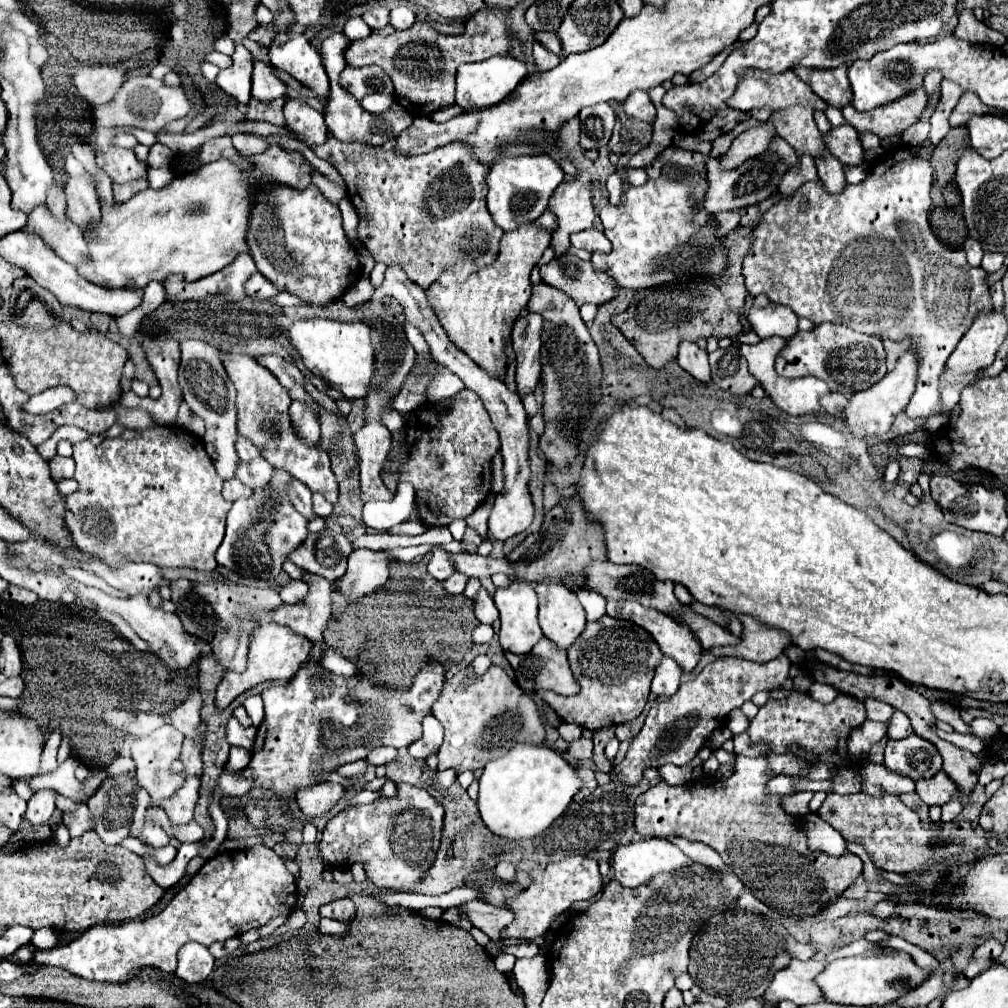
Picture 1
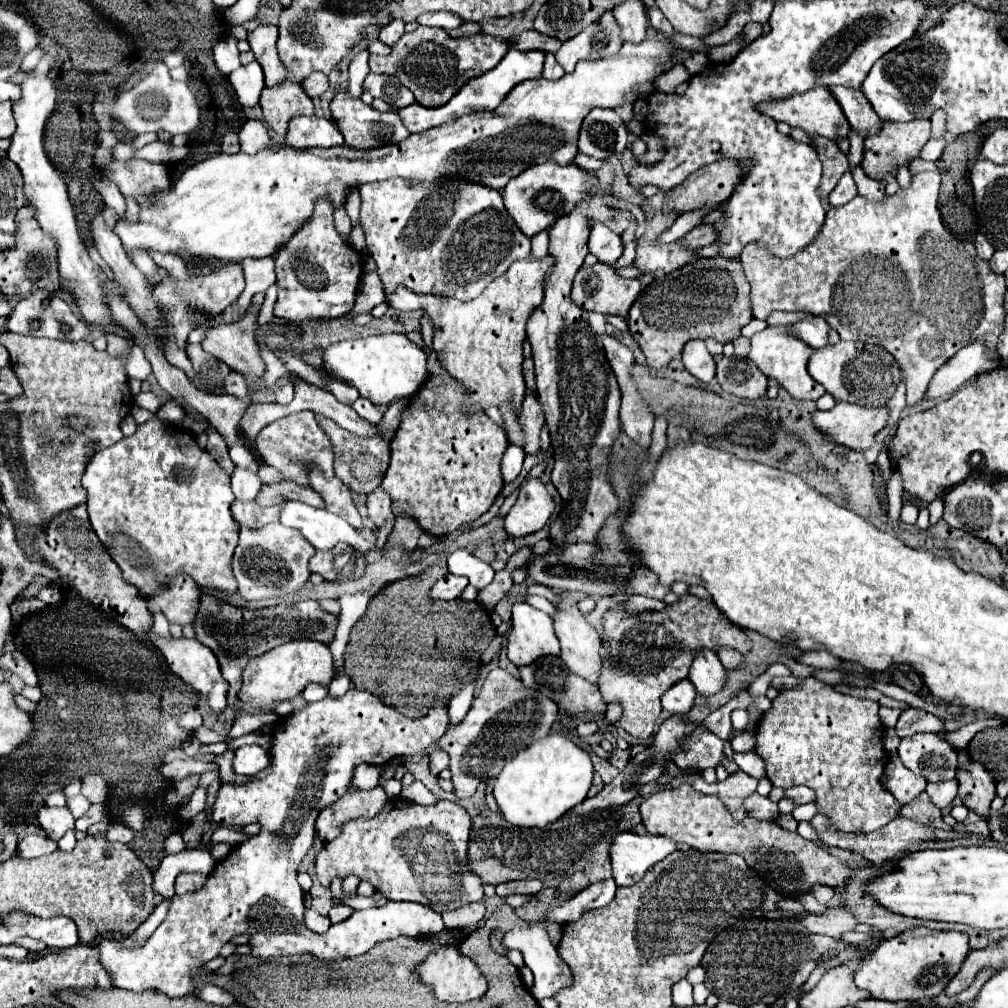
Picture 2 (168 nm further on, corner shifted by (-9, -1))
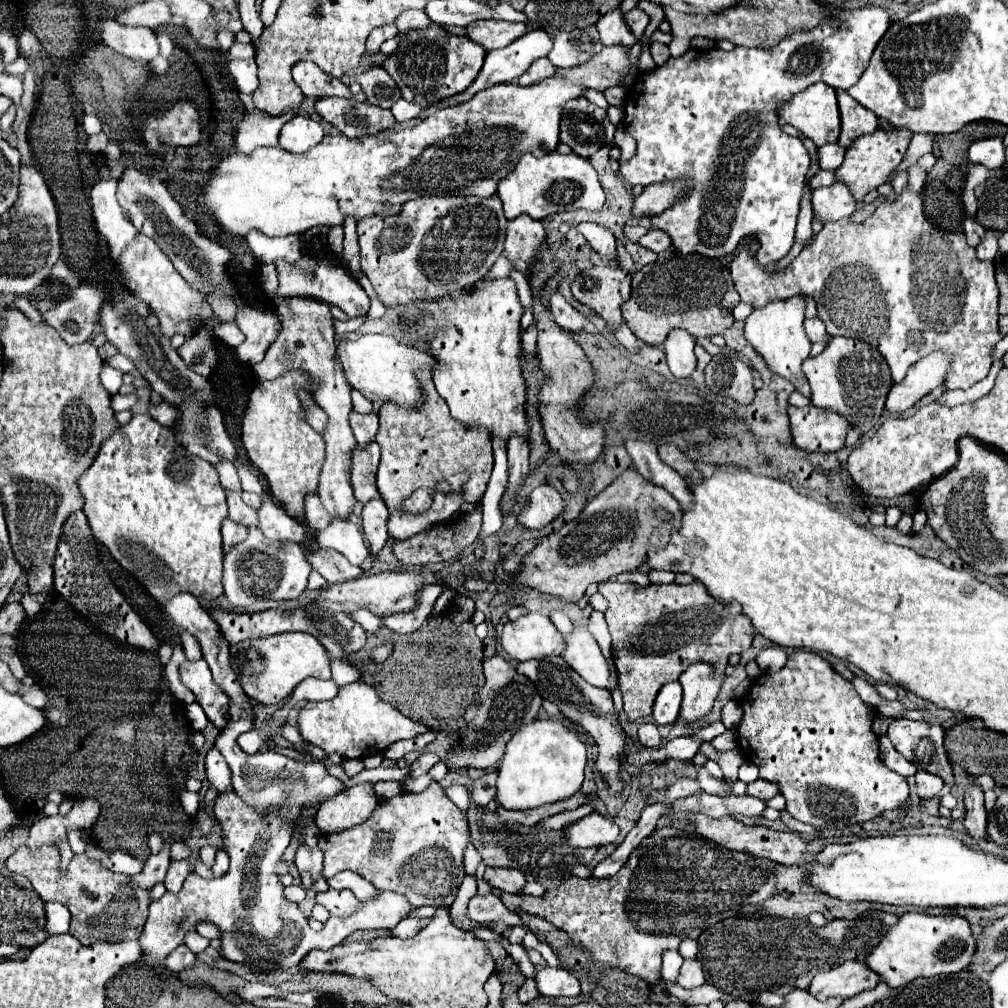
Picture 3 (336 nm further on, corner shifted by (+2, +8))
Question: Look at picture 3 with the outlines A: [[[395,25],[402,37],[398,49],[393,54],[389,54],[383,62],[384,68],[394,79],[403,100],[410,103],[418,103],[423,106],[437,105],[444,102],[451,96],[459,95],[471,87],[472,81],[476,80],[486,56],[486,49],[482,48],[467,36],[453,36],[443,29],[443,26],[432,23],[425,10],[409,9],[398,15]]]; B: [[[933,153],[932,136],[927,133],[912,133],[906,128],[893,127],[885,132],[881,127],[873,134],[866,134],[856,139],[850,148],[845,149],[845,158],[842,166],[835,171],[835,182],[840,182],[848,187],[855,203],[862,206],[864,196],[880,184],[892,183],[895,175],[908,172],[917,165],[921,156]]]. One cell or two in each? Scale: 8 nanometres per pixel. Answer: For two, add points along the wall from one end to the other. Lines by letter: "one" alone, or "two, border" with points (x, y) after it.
A: two, border (433, 23), (427, 27), (411, 29), (400, 34)
B: two, border (913, 133), (903, 158), (889, 174), (888, 180)

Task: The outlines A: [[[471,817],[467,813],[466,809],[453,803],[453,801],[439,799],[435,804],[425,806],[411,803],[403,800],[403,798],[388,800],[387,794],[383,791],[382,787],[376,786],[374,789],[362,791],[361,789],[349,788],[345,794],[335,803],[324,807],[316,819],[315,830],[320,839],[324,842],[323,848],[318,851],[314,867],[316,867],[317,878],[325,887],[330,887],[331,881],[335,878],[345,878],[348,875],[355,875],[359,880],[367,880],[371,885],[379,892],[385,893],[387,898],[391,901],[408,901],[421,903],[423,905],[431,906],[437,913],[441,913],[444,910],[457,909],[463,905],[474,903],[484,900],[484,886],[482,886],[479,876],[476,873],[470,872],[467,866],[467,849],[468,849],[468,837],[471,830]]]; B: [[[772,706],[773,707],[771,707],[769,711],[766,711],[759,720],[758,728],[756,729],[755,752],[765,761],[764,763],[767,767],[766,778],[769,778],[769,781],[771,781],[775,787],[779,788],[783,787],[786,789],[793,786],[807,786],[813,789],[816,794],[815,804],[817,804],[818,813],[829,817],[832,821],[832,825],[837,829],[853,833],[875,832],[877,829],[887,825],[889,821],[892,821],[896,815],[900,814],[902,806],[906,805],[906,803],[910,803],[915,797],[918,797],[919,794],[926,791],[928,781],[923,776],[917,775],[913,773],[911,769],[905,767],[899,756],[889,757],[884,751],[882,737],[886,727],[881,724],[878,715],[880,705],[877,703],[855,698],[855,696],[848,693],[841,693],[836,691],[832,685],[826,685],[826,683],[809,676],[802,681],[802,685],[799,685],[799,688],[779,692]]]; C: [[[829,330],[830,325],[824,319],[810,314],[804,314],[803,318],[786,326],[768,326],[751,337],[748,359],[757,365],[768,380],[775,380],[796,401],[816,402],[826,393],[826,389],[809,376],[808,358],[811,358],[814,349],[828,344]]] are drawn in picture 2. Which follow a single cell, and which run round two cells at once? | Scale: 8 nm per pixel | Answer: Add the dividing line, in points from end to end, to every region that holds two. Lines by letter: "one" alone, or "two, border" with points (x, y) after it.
A: two, border (388, 800), (373, 816), (358, 816), (344, 821), (338, 833), (324, 842)
B: two, border (889, 757), (885, 761), (882, 775), (879, 779), (883, 787), (902, 805)
C: two, border (786, 326), (785, 331), (787, 333), (803, 340), (813, 349)

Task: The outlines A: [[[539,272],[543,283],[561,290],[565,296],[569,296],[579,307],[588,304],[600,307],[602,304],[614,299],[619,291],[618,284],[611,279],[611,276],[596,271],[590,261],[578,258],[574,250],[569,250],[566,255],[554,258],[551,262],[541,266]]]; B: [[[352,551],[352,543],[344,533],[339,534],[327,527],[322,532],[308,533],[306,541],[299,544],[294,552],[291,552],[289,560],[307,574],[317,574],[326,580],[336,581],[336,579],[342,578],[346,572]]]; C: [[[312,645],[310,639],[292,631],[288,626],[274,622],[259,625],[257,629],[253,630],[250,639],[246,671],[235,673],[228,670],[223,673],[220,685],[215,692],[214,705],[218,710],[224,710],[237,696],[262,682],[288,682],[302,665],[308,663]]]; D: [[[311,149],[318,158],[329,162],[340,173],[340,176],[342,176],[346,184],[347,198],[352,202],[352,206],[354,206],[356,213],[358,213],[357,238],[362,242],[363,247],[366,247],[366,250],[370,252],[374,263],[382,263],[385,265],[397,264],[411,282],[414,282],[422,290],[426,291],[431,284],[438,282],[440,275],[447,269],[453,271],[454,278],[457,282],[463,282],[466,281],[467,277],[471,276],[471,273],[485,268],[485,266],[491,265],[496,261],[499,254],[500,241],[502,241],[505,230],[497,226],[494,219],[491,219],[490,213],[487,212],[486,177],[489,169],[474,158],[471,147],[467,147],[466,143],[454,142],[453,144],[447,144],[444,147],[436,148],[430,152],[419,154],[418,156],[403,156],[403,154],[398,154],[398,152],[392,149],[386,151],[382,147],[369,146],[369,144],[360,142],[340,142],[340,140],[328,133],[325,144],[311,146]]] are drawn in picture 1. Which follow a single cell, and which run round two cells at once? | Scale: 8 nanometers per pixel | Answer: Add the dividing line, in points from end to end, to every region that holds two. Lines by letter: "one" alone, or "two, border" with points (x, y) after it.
A: one
B: one
C: one
D: one

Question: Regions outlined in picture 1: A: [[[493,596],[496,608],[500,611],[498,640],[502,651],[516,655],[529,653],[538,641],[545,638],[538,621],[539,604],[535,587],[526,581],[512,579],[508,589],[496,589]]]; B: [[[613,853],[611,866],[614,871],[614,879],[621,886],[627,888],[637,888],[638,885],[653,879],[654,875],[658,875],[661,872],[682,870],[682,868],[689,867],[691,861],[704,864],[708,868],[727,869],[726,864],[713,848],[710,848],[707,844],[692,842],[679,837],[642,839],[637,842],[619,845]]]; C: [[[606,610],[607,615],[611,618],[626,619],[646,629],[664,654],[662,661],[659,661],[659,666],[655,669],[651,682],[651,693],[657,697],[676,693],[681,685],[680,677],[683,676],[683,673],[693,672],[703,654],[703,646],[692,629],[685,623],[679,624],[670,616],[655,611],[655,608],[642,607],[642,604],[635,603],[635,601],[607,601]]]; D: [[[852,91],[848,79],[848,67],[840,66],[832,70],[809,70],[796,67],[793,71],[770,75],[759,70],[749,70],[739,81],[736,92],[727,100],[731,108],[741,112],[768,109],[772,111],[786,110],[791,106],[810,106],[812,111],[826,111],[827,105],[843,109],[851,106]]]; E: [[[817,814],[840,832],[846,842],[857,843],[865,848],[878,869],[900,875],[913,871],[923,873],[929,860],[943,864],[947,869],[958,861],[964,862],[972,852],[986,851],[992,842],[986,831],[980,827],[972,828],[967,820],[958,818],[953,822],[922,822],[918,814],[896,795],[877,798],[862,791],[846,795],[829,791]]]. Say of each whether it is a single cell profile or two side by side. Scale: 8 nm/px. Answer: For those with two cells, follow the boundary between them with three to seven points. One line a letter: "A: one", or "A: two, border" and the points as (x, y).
A: one
B: two, border (668, 839), (680, 849), (691, 860)
C: two, border (664, 657), (666, 655), (669, 656), (683, 672)
D: two, border (792, 71), (810, 88), (827, 104)
E: one

